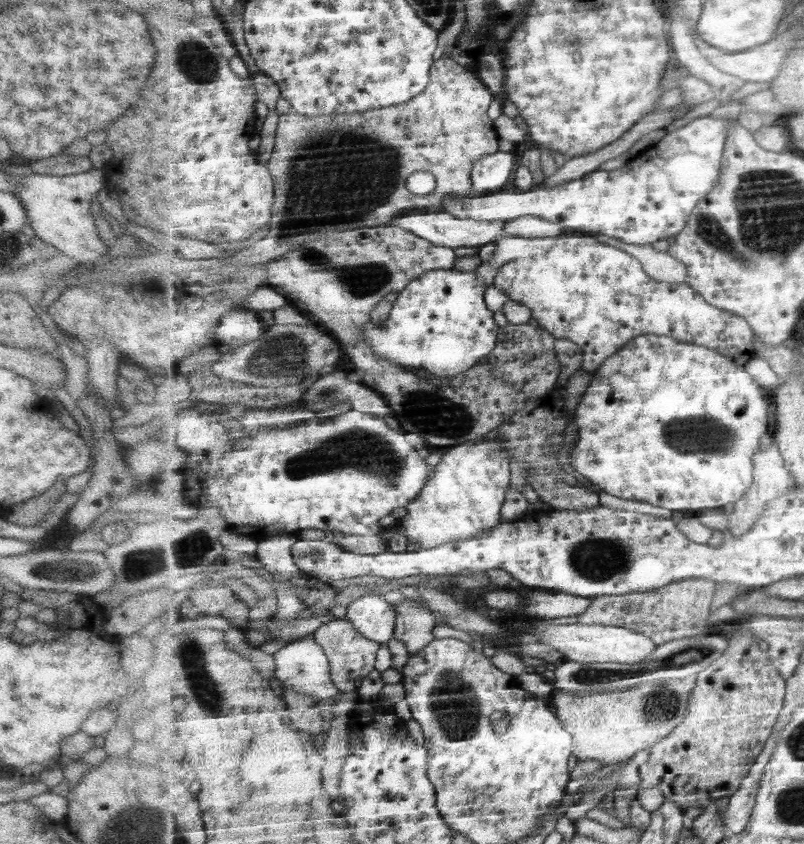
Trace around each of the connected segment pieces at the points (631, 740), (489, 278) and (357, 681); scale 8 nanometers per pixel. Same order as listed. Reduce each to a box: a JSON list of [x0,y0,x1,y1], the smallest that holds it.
[[553,677,698,766],[476,236,555,284],[314,616,382,693]]

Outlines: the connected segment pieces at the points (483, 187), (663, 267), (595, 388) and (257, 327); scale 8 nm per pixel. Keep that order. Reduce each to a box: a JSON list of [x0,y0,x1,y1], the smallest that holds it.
[[473,150,517,196],[596,234,689,284],[571,335,776,515],[214,310,268,351]]

